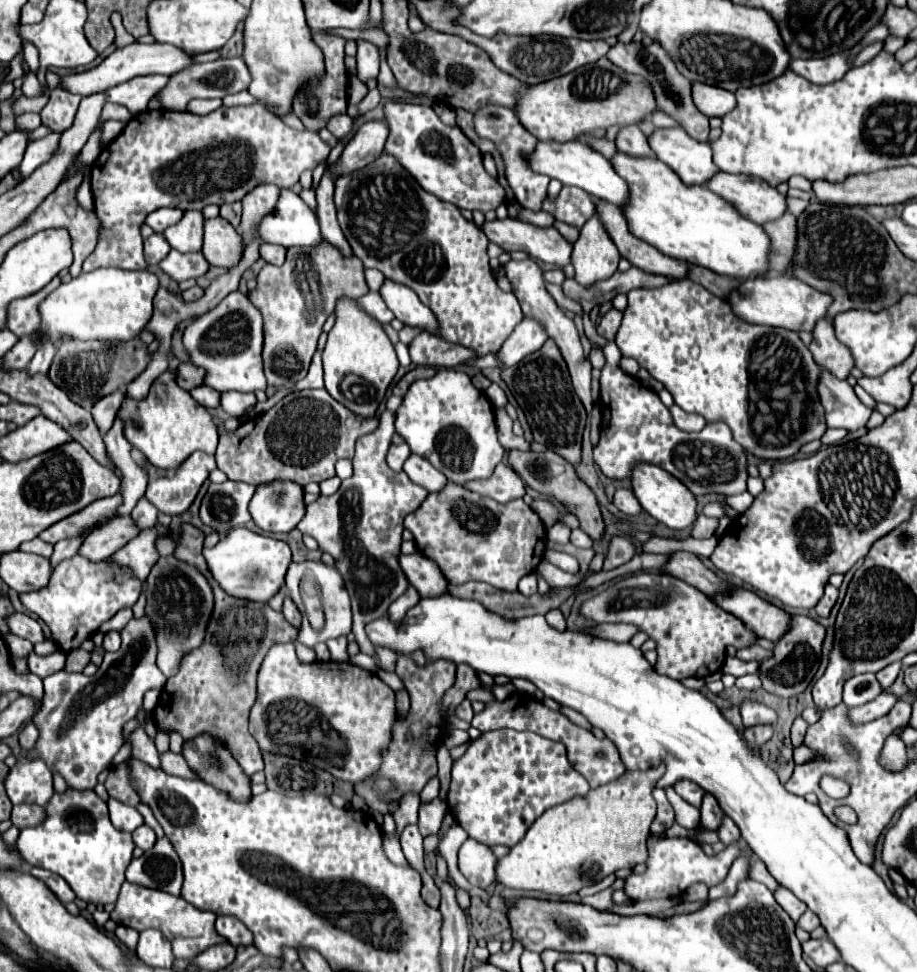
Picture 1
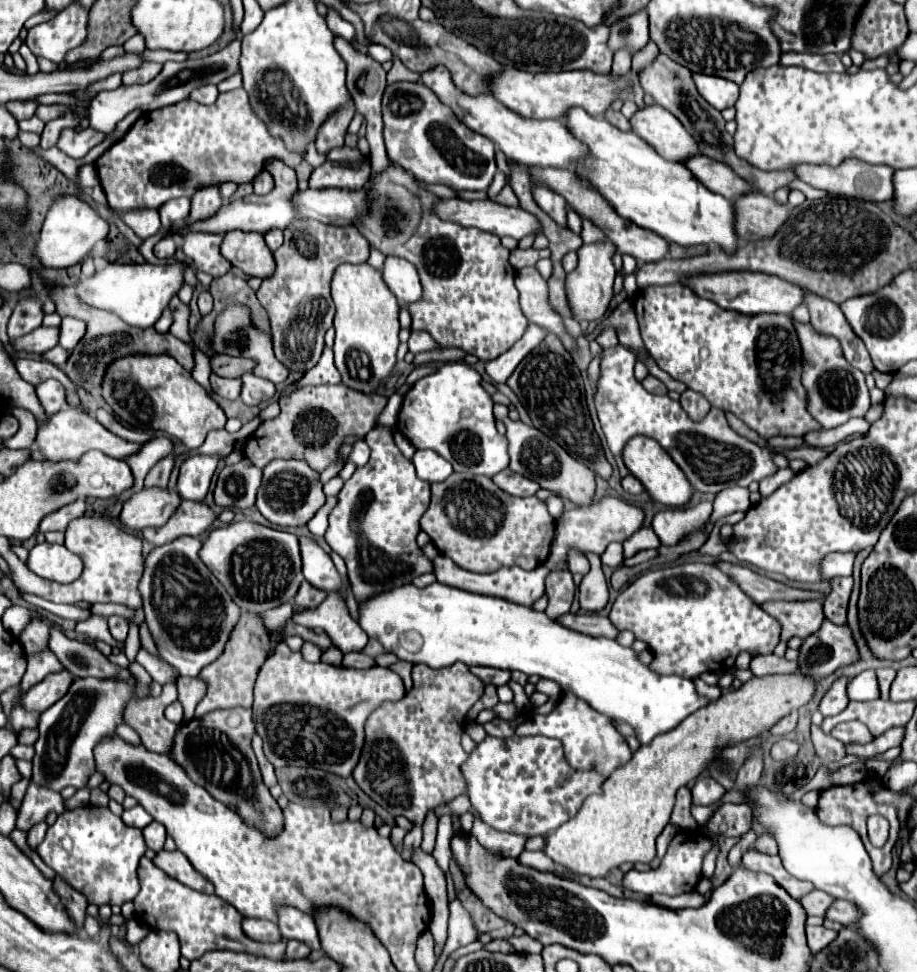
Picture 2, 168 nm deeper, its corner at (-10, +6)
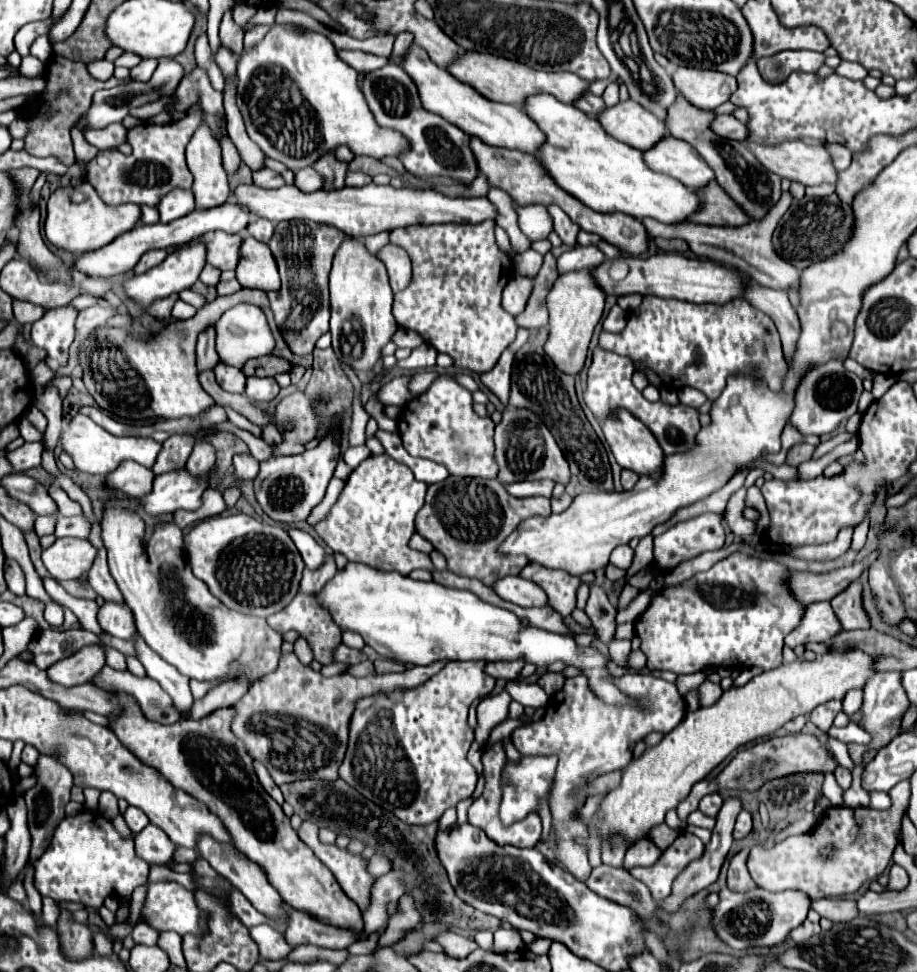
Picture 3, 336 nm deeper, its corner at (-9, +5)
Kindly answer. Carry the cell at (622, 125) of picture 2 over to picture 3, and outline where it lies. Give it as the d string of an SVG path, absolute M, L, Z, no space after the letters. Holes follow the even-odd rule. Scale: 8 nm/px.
M590 91L582 93L582 97L578 97L578 101L574 101L574 105L576 105L580 111L584 111L586 115L590 115L590 117L596 117L596 115L606 107L604 101L602 101L602 97L596 97L596 95L590 93Z

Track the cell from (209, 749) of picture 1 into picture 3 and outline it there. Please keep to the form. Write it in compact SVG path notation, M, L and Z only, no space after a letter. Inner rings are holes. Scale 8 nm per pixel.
M112 693L112 695L118 697L118 701L122 701L122 705L126 705L126 713L122 713L122 717L118 717L118 721L110 721L110 717L108 717L108 729L114 731L114 735L122 743L126 743L126 747L134 755L138 755L142 761L146 761L146 765L152 765L154 769L162 771L162 777L166 777L174 787L190 793L192 797L198 797L198 801L202 801L212 813L218 813L220 821L222 821L222 825L226 825L226 831L230 833L236 849L246 853L246 857L250 857L250 861L254 861L256 865L262 867L262 871L266 873L266 879L270 879L270 885L274 885L274 889L278 889L278 893L282 893L282 897L288 905L292 905L298 911L310 913L318 921L324 921L324 923L336 925L336 927L348 927L348 929L354 929L362 935L362 913L360 913L358 905L354 905L354 901L350 901L346 897L346 893L342 893L342 889L340 889L338 881L334 881L334 875L330 873L330 869L326 869L326 865L322 865L322 861L318 861L318 857L314 857L314 853L310 853L308 845L298 839L298 833L290 827L290 819L282 813L282 807L258 783L258 777L252 769L252 759L246 753L244 743L230 731L230 723L234 717L232 707L218 709L198 721L182 719L174 725L158 725L156 721L150 721L144 717L144 713L140 711L134 697L122 697L122 693Z

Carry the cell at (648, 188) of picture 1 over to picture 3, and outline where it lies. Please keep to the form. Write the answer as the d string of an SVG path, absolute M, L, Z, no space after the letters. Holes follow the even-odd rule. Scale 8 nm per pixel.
M542 95L542 97L526 97L526 105L522 105L522 109L526 111L526 115L530 119L536 121L538 129L542 129L542 133L546 133L546 141L542 143L544 149L540 149L536 153L536 157L542 161L542 167L550 173L550 177L554 177L556 185L562 185L562 189L566 189L570 195L578 197L590 209L600 211L600 213L620 211L620 213L632 215L636 219L652 217L662 223L680 223L698 211L700 201L694 191L686 189L680 181L676 181L668 175L654 173L642 161L642 153L638 149L610 137L594 117L588 117L574 105L562 105L562 101L558 101L556 97Z

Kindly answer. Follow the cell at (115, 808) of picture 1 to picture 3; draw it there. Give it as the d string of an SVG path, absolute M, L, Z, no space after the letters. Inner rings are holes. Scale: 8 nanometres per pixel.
M128 807L124 813L122 813L122 817L124 817L124 821L126 821L126 825L130 827L130 831L136 835L136 833L140 833L150 821L148 821L148 817L138 809L138 807Z

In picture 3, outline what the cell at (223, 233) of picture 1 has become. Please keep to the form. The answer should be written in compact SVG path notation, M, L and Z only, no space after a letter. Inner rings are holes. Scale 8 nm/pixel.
M246 235L240 249L240 263L236 267L236 277L242 287L254 287L262 291L280 289L280 277L276 261L266 243L256 241Z

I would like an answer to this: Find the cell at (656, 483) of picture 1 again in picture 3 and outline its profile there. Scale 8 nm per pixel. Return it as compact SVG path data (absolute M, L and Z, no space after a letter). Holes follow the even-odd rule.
M618 409L616 413L612 413L606 423L602 423L602 431L604 431L604 437L618 461L620 467L624 469L630 469L638 475L654 475L658 477L658 473L662 471L662 449L656 441L656 437L650 433L650 429L634 415L630 415L630 411L626 409Z

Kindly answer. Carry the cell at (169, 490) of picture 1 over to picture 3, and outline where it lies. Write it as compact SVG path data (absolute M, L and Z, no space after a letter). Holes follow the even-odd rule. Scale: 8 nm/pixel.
M198 441L188 457L186 467L194 475L204 475L214 463L216 463L216 449L206 441Z

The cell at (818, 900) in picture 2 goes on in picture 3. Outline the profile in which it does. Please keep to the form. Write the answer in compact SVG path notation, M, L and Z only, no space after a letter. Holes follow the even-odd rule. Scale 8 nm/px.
M816 899L812 909L820 913L820 917L830 919L832 923L850 921L858 915L858 907L854 899Z

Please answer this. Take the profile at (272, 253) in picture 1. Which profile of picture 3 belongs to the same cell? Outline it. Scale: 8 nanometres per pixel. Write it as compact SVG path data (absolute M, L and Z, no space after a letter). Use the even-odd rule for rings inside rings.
M256 219L256 221L250 223L250 227L246 227L246 233L252 235L254 239L258 239L258 241L268 243L272 233L274 233L274 223L268 221L268 219Z

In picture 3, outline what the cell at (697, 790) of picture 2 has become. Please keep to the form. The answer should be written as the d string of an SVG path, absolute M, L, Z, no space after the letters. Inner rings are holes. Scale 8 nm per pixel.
M712 793L712 795L706 795L702 801L700 801L700 811L704 815L710 815L710 817L716 817L718 815L718 809L722 807L722 797L718 793Z

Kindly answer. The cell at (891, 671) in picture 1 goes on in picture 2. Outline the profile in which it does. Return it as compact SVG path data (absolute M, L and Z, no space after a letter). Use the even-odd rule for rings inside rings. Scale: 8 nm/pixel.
M881 668L877 670L877 678L879 678L879 688L881 688L881 698L889 698L889 686L895 680L895 670L893 668Z

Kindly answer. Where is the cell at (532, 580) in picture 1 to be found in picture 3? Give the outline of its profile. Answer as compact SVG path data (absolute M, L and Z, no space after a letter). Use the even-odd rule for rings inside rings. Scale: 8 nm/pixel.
M502 577L494 583L494 591L510 603L516 603L520 607L546 607L548 597L542 587L538 587L532 581L526 581L522 577Z

